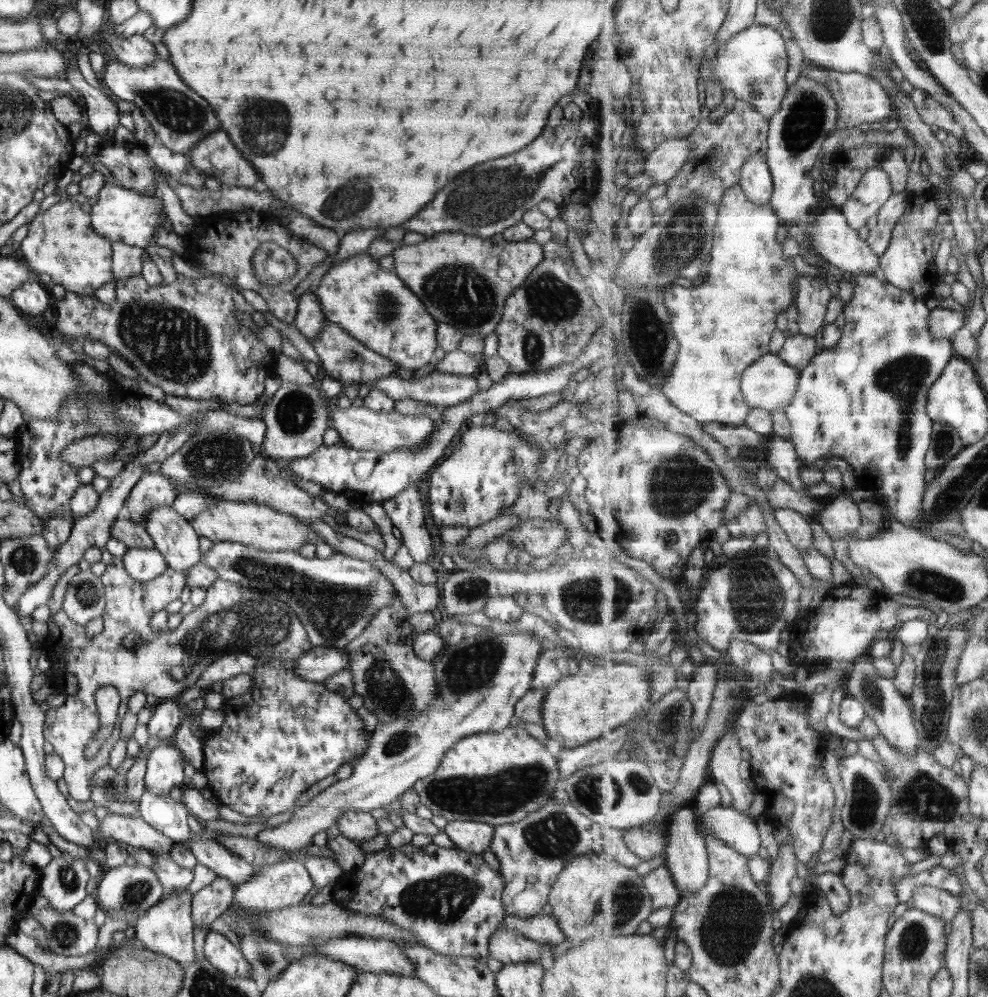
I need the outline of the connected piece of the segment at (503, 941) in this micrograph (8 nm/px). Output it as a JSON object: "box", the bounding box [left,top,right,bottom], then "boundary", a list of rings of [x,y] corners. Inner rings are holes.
{"box":[488,927,554,965],"boundary":[[[498,927],[489,938],[488,956],[503,964],[540,960],[549,965],[553,961],[554,946],[527,939],[522,933]]]}

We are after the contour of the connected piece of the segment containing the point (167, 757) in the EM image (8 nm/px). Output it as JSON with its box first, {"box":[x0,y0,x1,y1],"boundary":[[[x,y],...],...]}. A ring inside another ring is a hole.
{"box":[144,745,186,794],"boundary":[[[161,745],[151,750],[144,775],[145,792],[163,794],[183,786],[186,758],[175,746]]]}

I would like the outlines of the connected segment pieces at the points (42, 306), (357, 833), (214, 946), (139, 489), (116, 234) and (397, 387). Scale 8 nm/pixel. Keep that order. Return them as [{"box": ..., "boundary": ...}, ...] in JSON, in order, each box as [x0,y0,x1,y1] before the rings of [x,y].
[{"box":[10,276,52,316],"boundary":[[[34,276],[28,277],[16,290],[12,291],[10,300],[15,307],[25,313],[38,316],[50,308],[48,299],[52,296],[49,288],[45,287]]]},{"box":[337,810,380,842],"boundary":[[[349,810],[337,820],[337,827],[351,841],[364,842],[380,833],[376,821],[369,812]]]},{"box":[204,931,252,978],"boundary":[[[208,931],[205,938],[204,956],[206,960],[224,974],[234,978],[249,978],[252,965],[244,958],[241,950],[217,931]]]},{"box":[124,472,177,526],"boundary":[[[162,472],[144,473],[131,488],[124,507],[124,515],[137,525],[145,526],[145,516],[159,506],[171,506],[177,497],[177,488]]]},{"box":[90,183,166,249],"boundary":[[[107,183],[101,188],[98,202],[92,206],[90,212],[91,225],[96,234],[100,234],[112,243],[125,242],[145,249],[153,242],[157,226],[166,222],[166,212],[160,209],[163,200],[126,189],[116,183]]]},{"box":[374,371,478,409],"boundary":[[[438,371],[416,381],[392,374],[374,381],[374,387],[386,391],[395,403],[400,399],[414,399],[441,409],[470,400],[478,392],[474,377]]]}]

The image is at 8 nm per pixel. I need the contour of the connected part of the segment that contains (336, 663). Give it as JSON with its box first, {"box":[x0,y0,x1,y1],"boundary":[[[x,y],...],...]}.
{"box":[294,647,350,683],"boundary":[[[312,647],[294,662],[294,672],[308,682],[324,683],[328,677],[350,668],[350,660],[344,649]]]}

